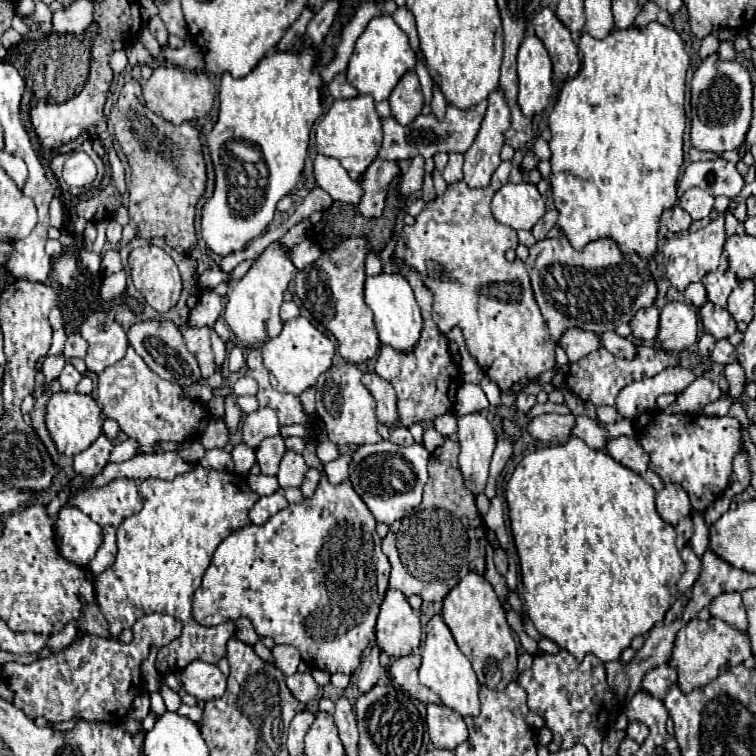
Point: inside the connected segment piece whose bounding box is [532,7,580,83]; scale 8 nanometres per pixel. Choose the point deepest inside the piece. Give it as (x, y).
(556, 38)

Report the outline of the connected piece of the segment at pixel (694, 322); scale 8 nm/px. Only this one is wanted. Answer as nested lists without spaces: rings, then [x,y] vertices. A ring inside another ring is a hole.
[[[682,301],[668,303],[660,313],[658,345],[668,351],[682,351],[698,339],[698,313]]]

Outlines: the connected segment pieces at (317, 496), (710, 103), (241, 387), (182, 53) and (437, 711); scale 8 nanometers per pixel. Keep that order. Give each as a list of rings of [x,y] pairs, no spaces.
[[[322,471],[322,479],[318,483],[318,489],[312,497],[304,499],[302,503],[290,503],[286,509],[278,511],[276,515],[270,517],[268,523],[264,525],[248,525],[244,529],[238,529],[236,533],[232,533],[230,537],[226,537],[214,557],[212,563],[208,567],[208,571],[202,577],[202,585],[196,589],[194,593],[194,605],[192,605],[192,617],[206,627],[212,625],[220,625],[228,619],[236,621],[238,617],[248,617],[254,623],[254,629],[260,637],[272,637],[274,643],[286,643],[298,649],[298,653],[302,655],[302,659],[312,667],[312,669],[320,669],[326,673],[344,673],[344,675],[352,675],[356,671],[356,667],[362,661],[362,653],[364,649],[370,647],[370,643],[374,641],[374,627],[376,627],[376,617],[378,617],[378,609],[380,603],[384,599],[384,593],[388,589],[388,577],[390,577],[390,563],[388,557],[382,553],[380,549],[380,537],[376,533],[376,521],[370,513],[370,509],[364,505],[364,501],[360,499],[360,495],[352,489],[350,479],[344,479],[338,485],[332,485],[326,477],[326,473]]]
[[[718,55],[704,59],[692,77],[692,145],[700,151],[712,151],[716,155],[740,149],[750,129],[750,121],[752,81],[748,71],[736,61],[720,61]]]
[[[240,377],[234,383],[234,393],[236,395],[256,395],[258,391],[258,383],[252,377]]]
[[[192,43],[192,47],[184,47],[184,49],[168,49],[162,47],[162,53],[166,57],[166,61],[184,67],[184,69],[202,69],[204,67],[204,55],[200,53],[200,49]]]
[[[428,705],[426,725],[428,725],[430,741],[436,747],[454,749],[456,745],[468,739],[468,729],[464,719],[456,711],[444,705]]]

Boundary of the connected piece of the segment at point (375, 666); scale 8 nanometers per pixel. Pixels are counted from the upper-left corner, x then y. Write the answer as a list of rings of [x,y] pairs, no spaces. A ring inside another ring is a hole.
[[[372,643],[368,655],[364,657],[360,671],[358,671],[358,691],[360,693],[368,693],[376,683],[378,683],[378,671],[380,671],[380,663],[378,663],[378,645]]]

